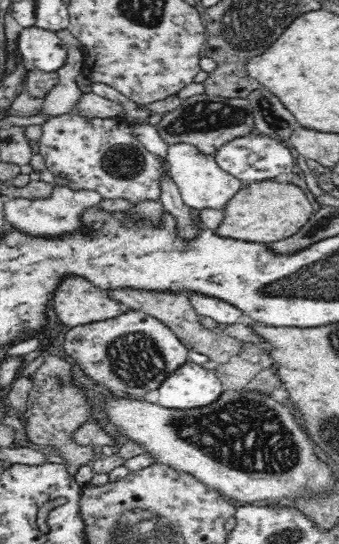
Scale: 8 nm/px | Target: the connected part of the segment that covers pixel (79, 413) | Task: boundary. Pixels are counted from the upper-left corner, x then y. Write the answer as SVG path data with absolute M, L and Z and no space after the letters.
M48 355L44 358L36 374L31 377L34 385L27 401L27 435L34 444L52 446L66 461L66 471L77 478L77 467L90 463L94 456L92 446L80 446L71 439L71 434L86 420L92 408L86 404L86 397L76 386L70 385L70 364L59 357Z

